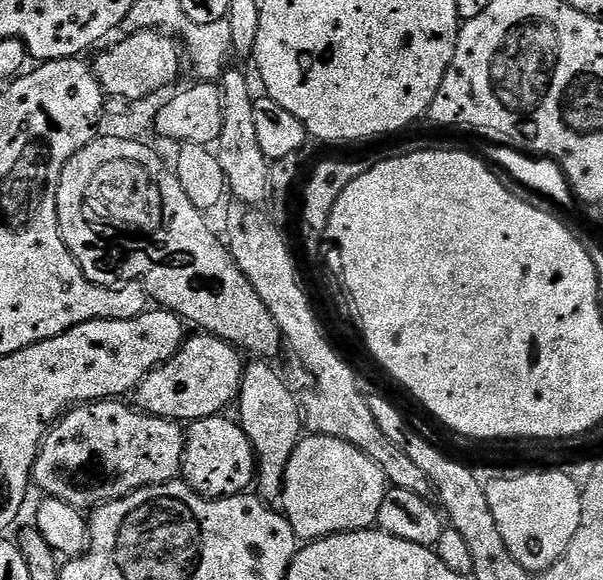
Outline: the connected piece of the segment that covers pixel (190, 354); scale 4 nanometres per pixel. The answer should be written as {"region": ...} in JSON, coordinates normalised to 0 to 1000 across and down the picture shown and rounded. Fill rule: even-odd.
{"region":[[[340,572],[323,574],[323,583],[310,581],[307,588],[302,591],[302,598],[292,605],[287,614],[279,619],[277,624],[270,624],[267,631],[260,631],[252,643],[239,653],[229,664],[226,674],[226,684],[229,684],[227,698],[234,702],[237,709],[244,714],[255,714],[260,721],[280,721],[297,731],[313,731],[317,728],[323,728],[325,724],[332,724],[333,721],[352,721],[370,712],[368,707],[375,698],[386,695],[390,688],[395,684],[395,676],[401,669],[401,641],[405,636],[405,617],[400,609],[390,598],[383,597],[380,590],[371,588],[368,583],[357,583],[355,578],[345,576]]]}

